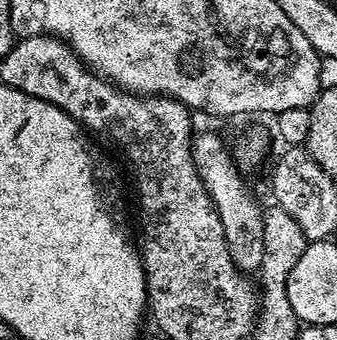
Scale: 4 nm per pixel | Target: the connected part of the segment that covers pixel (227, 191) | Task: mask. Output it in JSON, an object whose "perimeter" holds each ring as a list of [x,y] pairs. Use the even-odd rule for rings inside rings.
{"perimeter":[[[211,132],[201,135],[198,133],[192,139],[191,146],[196,170],[223,222],[223,238],[227,238],[227,250],[231,254],[231,262],[240,272],[253,274],[253,271],[261,268],[263,254],[267,250],[264,238],[266,213],[261,212],[256,198],[249,193],[249,188],[245,185],[246,177],[217,135]]]}

